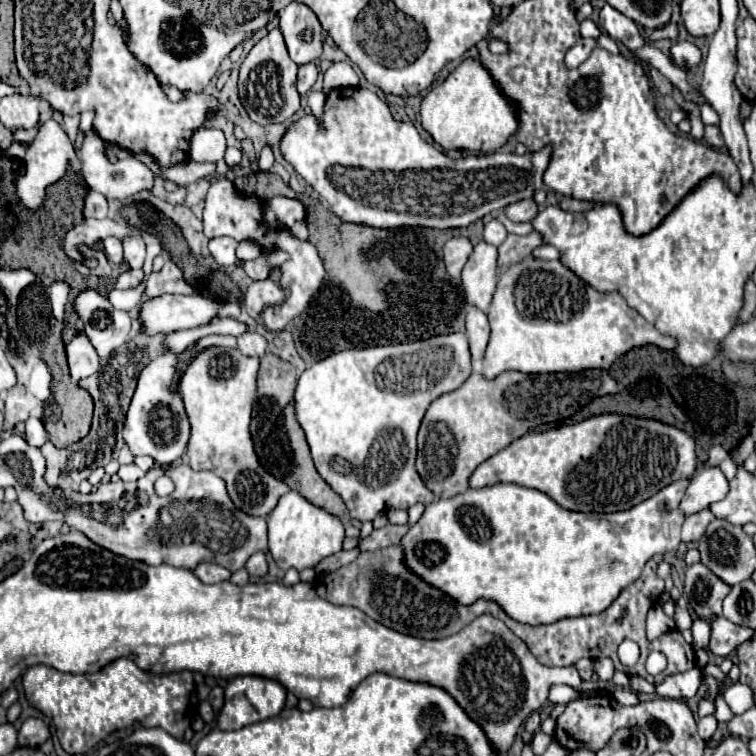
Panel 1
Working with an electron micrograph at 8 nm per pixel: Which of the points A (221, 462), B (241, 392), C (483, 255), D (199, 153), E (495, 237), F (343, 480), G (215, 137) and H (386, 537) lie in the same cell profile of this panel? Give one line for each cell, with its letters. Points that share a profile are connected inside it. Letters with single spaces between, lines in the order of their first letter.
A B
C
D G
E
F
H

